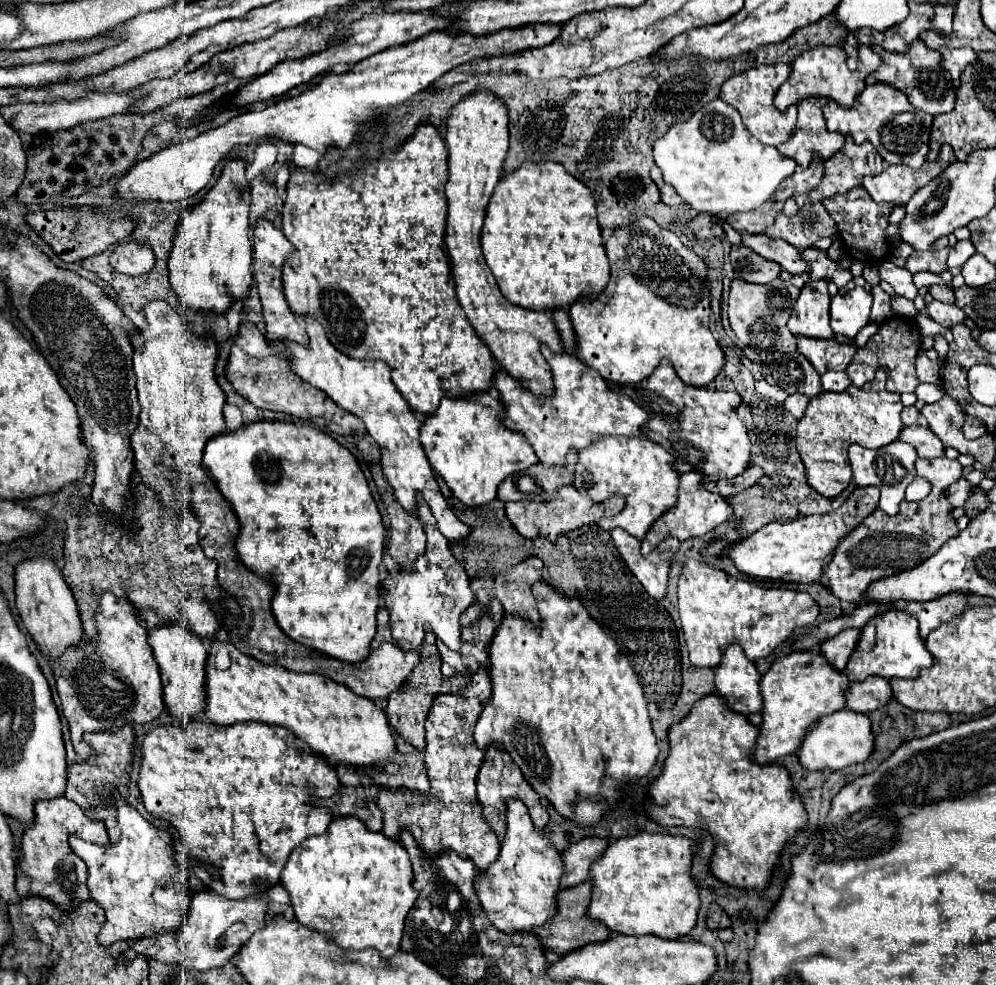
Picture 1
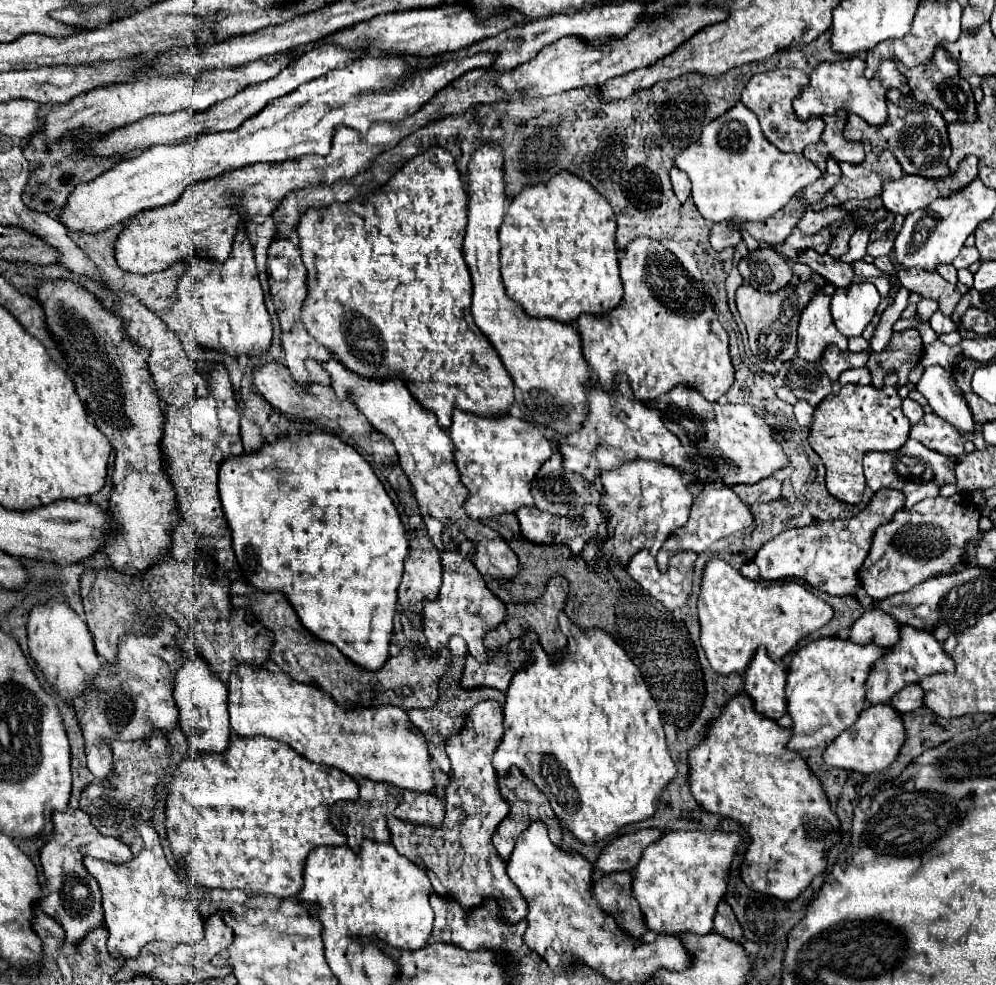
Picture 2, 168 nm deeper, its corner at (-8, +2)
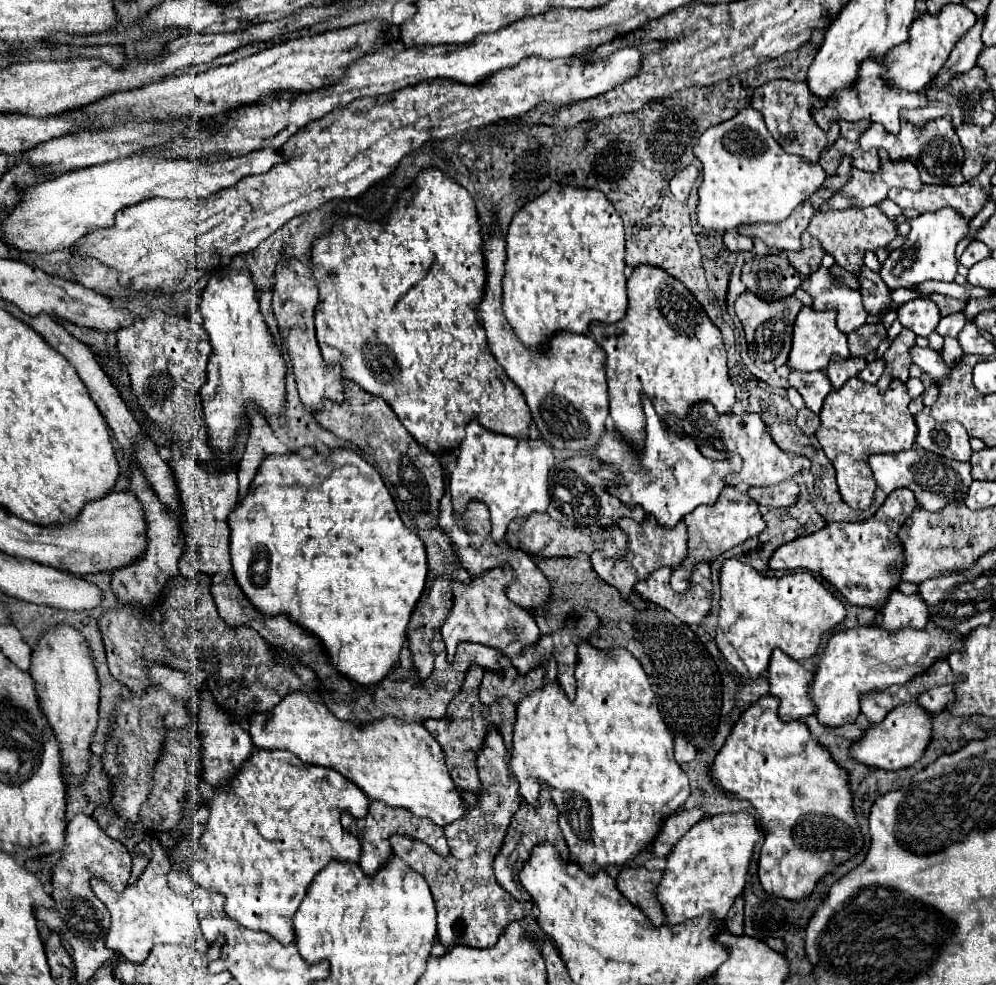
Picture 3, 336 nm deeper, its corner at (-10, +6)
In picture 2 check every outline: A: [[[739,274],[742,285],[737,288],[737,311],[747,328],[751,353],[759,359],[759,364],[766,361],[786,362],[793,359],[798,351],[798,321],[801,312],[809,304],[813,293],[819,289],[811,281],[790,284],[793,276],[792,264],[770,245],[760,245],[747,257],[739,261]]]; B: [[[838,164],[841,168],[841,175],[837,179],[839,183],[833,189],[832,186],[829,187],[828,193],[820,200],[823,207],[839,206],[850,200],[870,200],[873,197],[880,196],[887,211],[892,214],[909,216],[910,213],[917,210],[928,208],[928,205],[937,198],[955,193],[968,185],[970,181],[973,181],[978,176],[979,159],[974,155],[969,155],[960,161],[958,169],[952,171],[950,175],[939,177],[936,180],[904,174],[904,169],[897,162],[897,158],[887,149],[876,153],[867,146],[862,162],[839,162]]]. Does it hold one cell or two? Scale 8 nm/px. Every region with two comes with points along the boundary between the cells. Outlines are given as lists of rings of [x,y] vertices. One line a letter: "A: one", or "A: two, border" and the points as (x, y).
A: two, border (742, 284), (762, 291), (775, 291), (789, 284)
B: two, border (904, 175), (898, 179), (887, 179), (881, 185), (880, 195)

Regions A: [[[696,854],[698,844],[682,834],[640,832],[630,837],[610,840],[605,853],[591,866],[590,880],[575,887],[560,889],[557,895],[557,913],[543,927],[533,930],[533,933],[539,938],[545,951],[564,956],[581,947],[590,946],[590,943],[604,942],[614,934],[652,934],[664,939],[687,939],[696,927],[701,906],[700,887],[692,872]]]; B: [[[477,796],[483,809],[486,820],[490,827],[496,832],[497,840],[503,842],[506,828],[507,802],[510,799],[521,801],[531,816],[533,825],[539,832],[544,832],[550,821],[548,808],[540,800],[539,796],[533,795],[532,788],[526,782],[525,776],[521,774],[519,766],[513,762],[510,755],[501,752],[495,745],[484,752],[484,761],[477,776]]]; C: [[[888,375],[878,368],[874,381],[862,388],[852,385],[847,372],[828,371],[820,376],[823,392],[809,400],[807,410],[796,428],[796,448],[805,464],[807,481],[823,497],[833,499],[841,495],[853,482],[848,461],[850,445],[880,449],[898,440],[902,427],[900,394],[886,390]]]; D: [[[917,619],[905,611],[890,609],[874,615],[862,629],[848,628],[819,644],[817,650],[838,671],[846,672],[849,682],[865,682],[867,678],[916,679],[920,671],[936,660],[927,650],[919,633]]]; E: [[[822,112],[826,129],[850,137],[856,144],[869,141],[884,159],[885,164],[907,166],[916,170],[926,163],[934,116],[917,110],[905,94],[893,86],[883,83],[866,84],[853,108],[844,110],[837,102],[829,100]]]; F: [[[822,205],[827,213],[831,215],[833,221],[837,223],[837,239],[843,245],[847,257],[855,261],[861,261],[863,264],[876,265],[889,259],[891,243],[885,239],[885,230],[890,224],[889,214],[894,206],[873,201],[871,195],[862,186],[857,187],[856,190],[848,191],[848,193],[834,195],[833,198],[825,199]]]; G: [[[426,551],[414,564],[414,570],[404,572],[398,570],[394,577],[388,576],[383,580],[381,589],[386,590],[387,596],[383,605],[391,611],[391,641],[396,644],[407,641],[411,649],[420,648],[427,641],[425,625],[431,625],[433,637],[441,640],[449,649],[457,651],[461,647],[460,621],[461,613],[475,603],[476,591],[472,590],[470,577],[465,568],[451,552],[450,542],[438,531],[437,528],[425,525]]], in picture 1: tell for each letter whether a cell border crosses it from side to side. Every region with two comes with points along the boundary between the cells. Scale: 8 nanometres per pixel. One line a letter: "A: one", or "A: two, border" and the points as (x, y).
A: two, border (590, 880), (592, 891), (587, 913), (592, 918), (604, 922), (614, 933)
B: one
C: two, border (851, 384), (841, 391), (823, 391)
D: two, border (861, 629), (860, 639), (846, 662), (844, 671)
E: one
F: one
G: one

